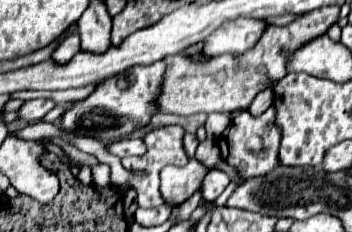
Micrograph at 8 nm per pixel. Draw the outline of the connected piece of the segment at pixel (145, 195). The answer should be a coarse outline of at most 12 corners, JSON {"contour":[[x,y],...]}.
{"contour":[[181,126],[145,136],[141,158],[123,158],[135,172],[127,182],[141,208],[163,206],[159,172],[167,164],[185,166]]}

